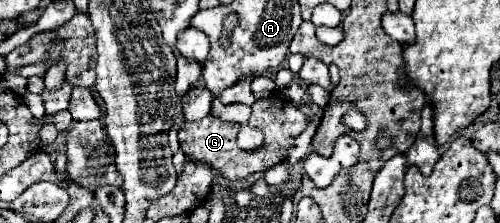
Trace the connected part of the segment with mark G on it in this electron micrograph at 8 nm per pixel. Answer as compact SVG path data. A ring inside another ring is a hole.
M274 94L268 100L256 100L256 104L252 106L250 126L262 130L264 138L266 138L264 148L260 148L258 152L242 152L236 144L236 134L238 134L240 126L234 122L224 122L220 118L214 118L210 114L206 118L190 124L192 130L184 130L184 124L180 126L180 134L178 134L180 148L184 150L184 154L190 160L200 160L204 164L210 164L218 176L222 176L226 180L244 180L252 174L266 172L272 166L284 162L288 150L294 144L294 138L308 126L308 118L302 116L300 108L294 106L290 100L282 98L280 94Z

